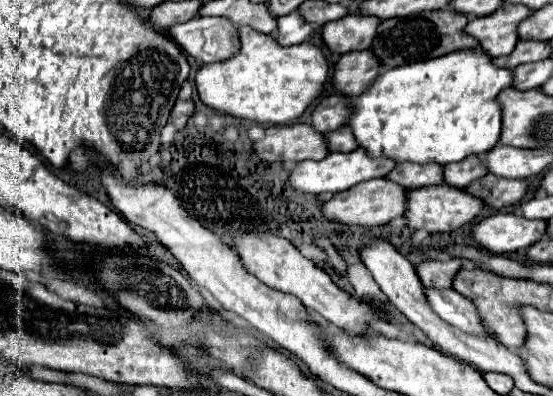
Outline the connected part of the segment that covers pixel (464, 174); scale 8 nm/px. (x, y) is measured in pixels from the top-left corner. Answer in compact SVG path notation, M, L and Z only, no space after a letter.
M467 156L467 160L461 160L459 164L445 164L443 166L443 178L445 184L453 188L465 188L473 180L481 178L487 170L483 168L481 160L477 156Z

